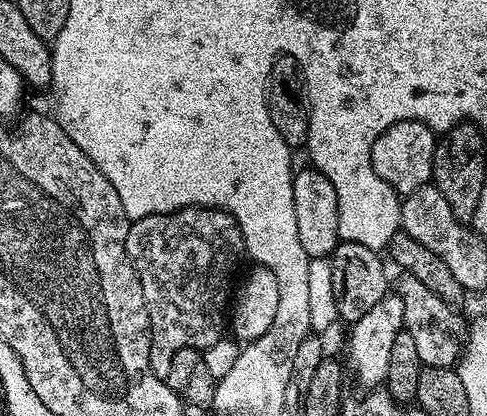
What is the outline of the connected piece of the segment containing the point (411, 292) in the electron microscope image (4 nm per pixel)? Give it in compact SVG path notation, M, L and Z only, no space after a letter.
M403 274L400 275L397 295L403 303L403 327L417 346L417 358L424 368L455 368L467 340L468 321L458 316L452 305L433 294L425 282Z

